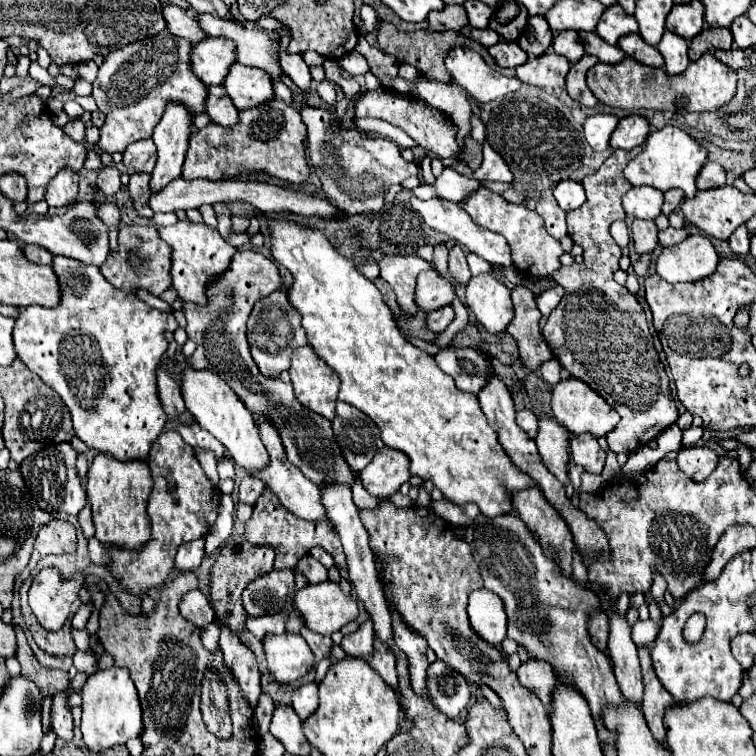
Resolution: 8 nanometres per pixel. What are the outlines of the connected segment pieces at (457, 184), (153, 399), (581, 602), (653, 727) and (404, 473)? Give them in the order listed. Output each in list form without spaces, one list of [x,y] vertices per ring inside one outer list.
[[[446,166],[442,170],[442,174],[436,178],[434,184],[420,184],[420,186],[412,188],[412,194],[422,198],[422,200],[440,196],[440,198],[446,198],[446,200],[460,202],[460,200],[466,200],[466,196],[470,192],[474,192],[478,186],[480,186],[478,180],[466,178],[464,174],[460,174],[454,168]]]
[[[56,256],[52,268],[60,278],[60,306],[20,308],[20,316],[14,326],[16,354],[34,374],[38,374],[54,392],[60,394],[72,414],[76,436],[88,448],[102,454],[112,454],[122,462],[146,460],[152,444],[158,440],[168,420],[158,398],[156,368],[160,366],[168,346],[164,332],[176,330],[176,320],[172,314],[152,310],[134,294],[114,288],[96,266],[86,266],[84,262]]]
[[[504,514],[504,516],[496,516],[496,518],[486,518],[486,516],[478,516],[476,522],[472,526],[468,526],[466,530],[466,542],[472,548],[472,556],[480,568],[482,580],[484,580],[484,588],[488,588],[490,592],[498,594],[504,602],[506,614],[508,614],[508,638],[516,640],[520,646],[526,648],[526,652],[536,658],[536,660],[544,660],[548,664],[552,664],[552,668],[556,670],[556,676],[560,680],[560,684],[564,686],[572,686],[574,690],[578,690],[584,700],[590,706],[592,718],[596,722],[596,730],[598,730],[598,738],[602,744],[616,748],[616,730],[608,730],[604,724],[604,710],[610,704],[622,704],[624,696],[620,694],[620,688],[616,684],[610,660],[606,658],[604,652],[600,652],[592,642],[590,642],[590,634],[588,634],[588,620],[594,612],[602,610],[602,602],[600,598],[592,592],[592,590],[582,590],[574,580],[566,580],[562,574],[558,574],[556,570],[556,562],[552,562],[552,558],[548,558],[544,554],[544,550],[540,548],[540,544],[536,542],[534,534],[528,530],[528,526],[524,526],[524,522],[520,522],[520,518],[516,514]]]
[[[638,648],[638,656],[640,656],[640,664],[642,664],[642,676],[644,676],[644,702],[642,702],[642,712],[644,718],[648,722],[648,728],[652,732],[652,736],[660,742],[666,744],[666,728],[664,728],[664,714],[668,710],[668,706],[676,704],[674,698],[664,690],[664,686],[660,684],[660,680],[656,678],[654,670],[652,670],[652,660],[650,660],[650,652],[648,648]]]
[[[382,448],[376,458],[358,474],[362,486],[376,498],[386,498],[410,480],[408,456],[394,448]]]

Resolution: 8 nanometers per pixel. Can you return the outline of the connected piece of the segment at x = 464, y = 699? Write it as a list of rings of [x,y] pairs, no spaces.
[[[436,660],[428,668],[428,692],[438,710],[448,718],[460,716],[470,702],[468,680],[450,666],[444,666],[442,660]]]

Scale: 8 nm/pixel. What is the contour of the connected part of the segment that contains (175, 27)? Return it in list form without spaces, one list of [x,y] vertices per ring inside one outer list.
[[[164,6],[164,20],[168,24],[168,30],[180,38],[190,40],[192,44],[198,44],[202,40],[206,40],[208,36],[204,34],[204,30],[200,30],[198,22],[192,18],[190,12],[186,12],[180,6]]]

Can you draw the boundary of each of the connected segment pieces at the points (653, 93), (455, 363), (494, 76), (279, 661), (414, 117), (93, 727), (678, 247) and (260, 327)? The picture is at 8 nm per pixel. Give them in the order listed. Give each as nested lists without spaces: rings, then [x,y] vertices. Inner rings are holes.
[[[706,52],[696,62],[692,62],[680,76],[668,76],[662,68],[644,66],[638,60],[626,56],[618,64],[598,62],[596,66],[592,66],[588,70],[588,88],[600,102],[614,108],[706,112],[706,110],[718,110],[722,104],[734,98],[736,72],[724,66],[712,52]]]
[[[446,348],[434,354],[436,364],[454,378],[456,386],[464,392],[480,392],[488,372],[492,370],[492,362],[488,356],[472,348]]]
[[[468,48],[450,50],[446,56],[446,68],[450,70],[452,78],[478,102],[492,102],[522,88],[522,82],[516,76],[510,78],[500,74],[488,66],[478,52]]]
[[[298,634],[268,636],[264,642],[268,668],[274,680],[288,684],[304,678],[314,666],[314,654],[306,640]]]
[[[380,86],[378,90],[366,92],[366,96],[356,102],[354,114],[356,114],[356,118],[370,116],[370,118],[380,118],[380,120],[386,120],[386,122],[398,126],[408,136],[412,136],[424,150],[432,152],[438,158],[450,158],[460,152],[460,148],[456,144],[458,126],[454,124],[454,120],[448,114],[444,114],[442,110],[430,106],[428,102],[420,102],[418,98],[412,98],[408,94],[396,94],[396,90],[392,90],[392,88]]]
[[[112,666],[88,676],[82,686],[82,734],[88,750],[100,752],[118,744],[126,744],[130,738],[140,738],[144,732],[142,708],[136,694],[136,686],[128,670]]]
[[[688,236],[684,242],[666,246],[656,260],[656,274],[666,282],[694,282],[716,270],[718,254],[706,236]]]
[[[272,292],[270,296],[260,298],[254,304],[254,310],[248,318],[248,344],[252,358],[256,358],[256,364],[260,366],[262,374],[268,376],[280,376],[282,370],[288,370],[290,366],[290,354],[308,344],[306,330],[300,324],[302,314],[290,304],[286,292]]]

